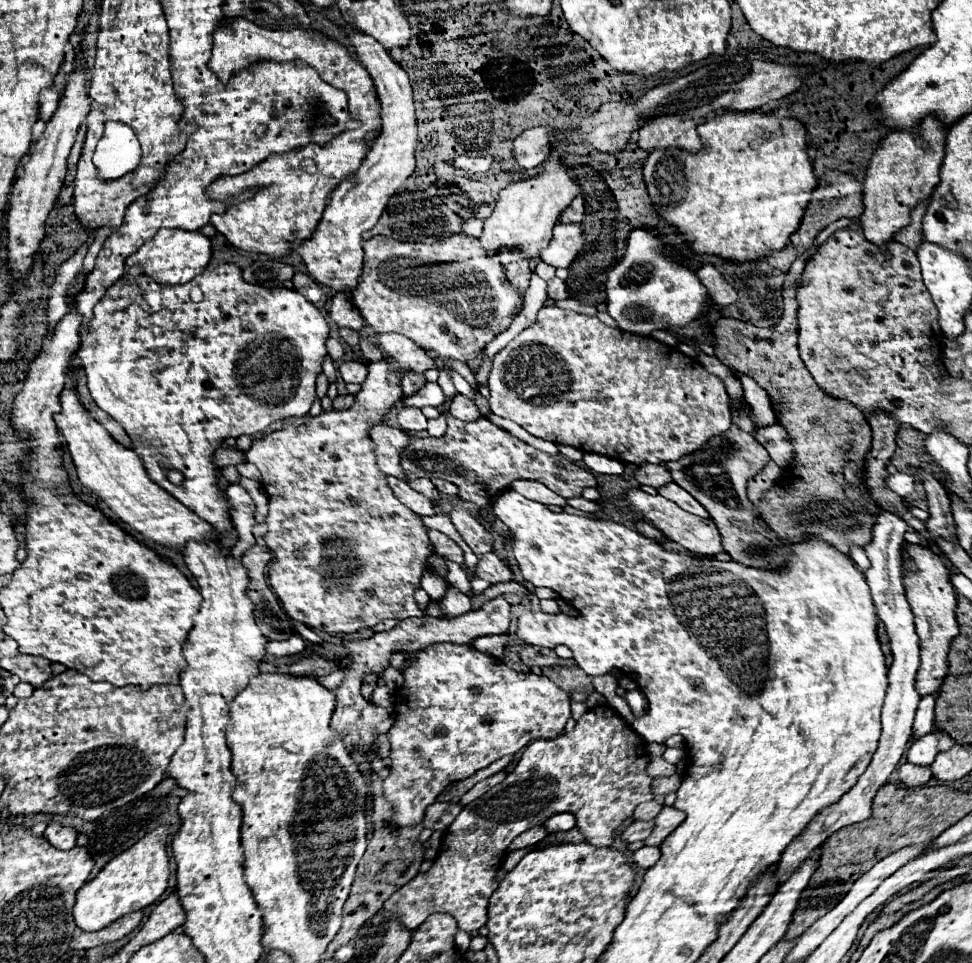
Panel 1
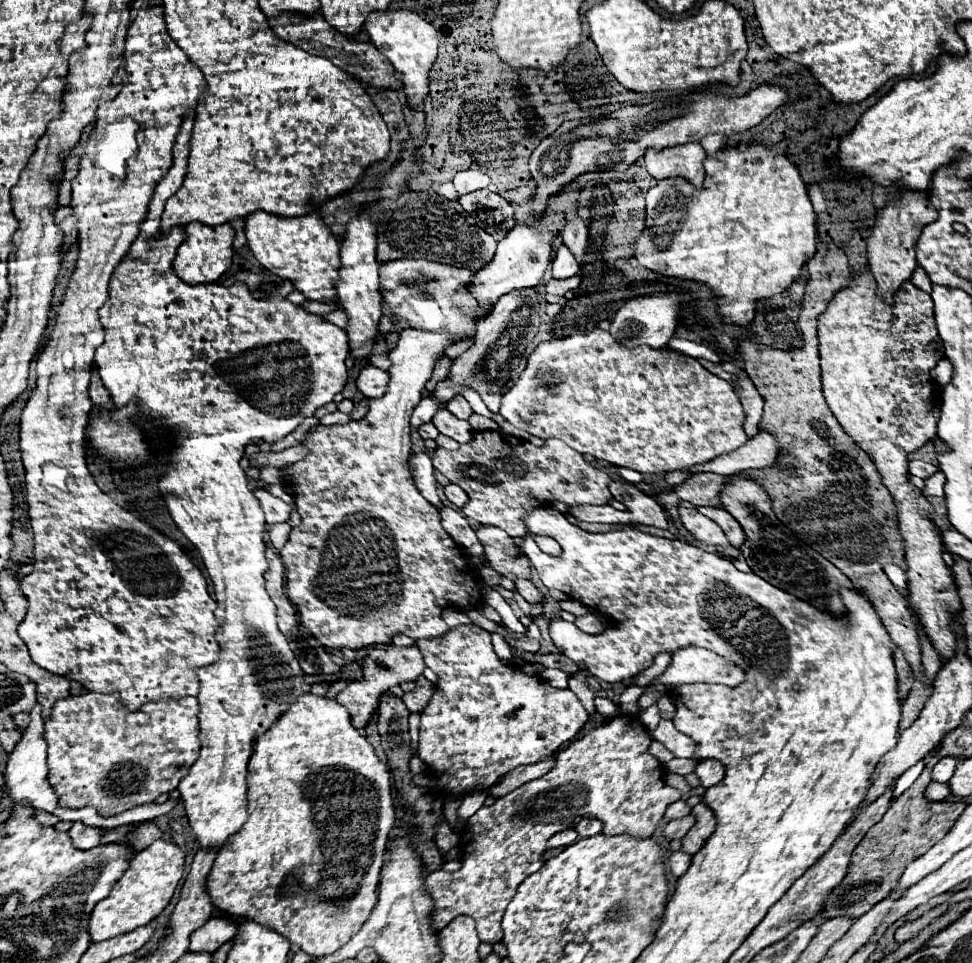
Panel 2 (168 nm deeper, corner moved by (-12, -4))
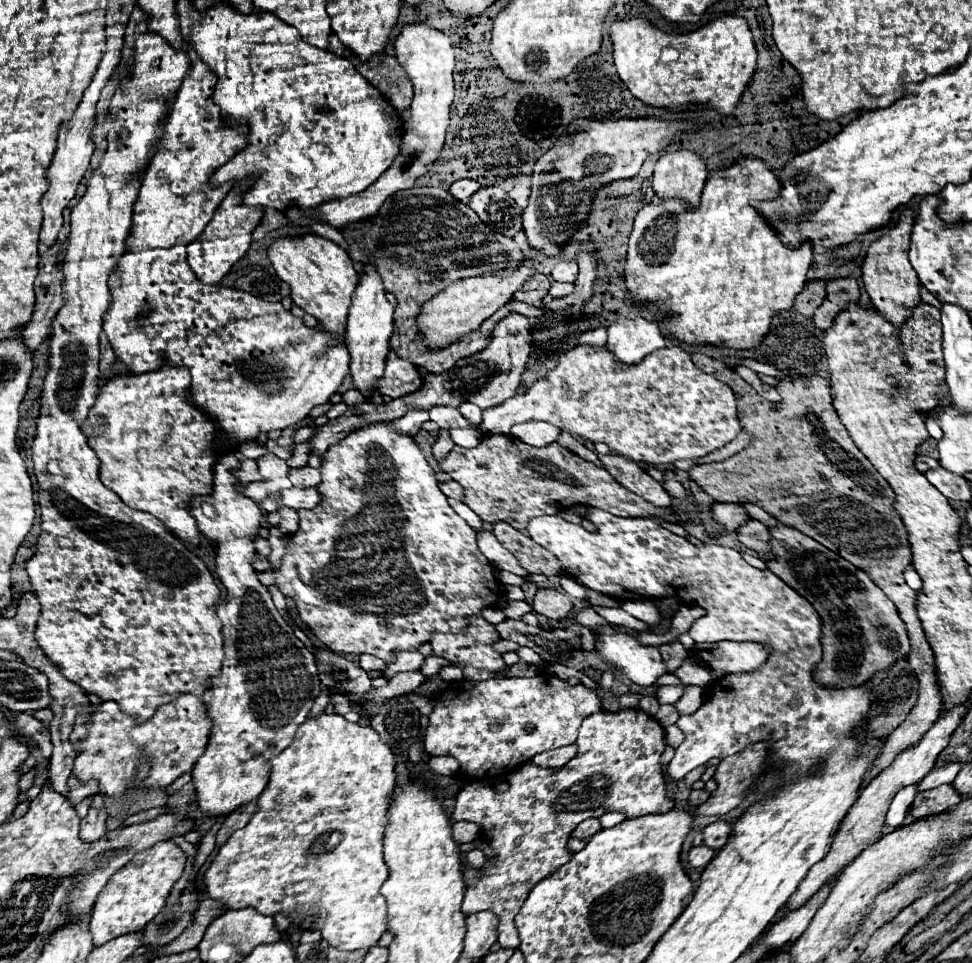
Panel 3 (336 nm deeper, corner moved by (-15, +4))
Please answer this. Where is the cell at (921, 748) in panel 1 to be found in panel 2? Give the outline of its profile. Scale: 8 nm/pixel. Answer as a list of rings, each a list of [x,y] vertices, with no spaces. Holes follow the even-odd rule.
[[[942,758],[936,766],[934,766],[934,772],[932,772],[932,780],[934,782],[948,782],[954,774],[954,768],[956,768],[956,760],[954,758]]]

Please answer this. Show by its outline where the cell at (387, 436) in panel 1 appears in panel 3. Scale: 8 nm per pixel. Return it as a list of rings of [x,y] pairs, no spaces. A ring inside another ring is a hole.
[[[449,500],[449,506],[451,506],[459,516],[463,516],[473,528],[481,528],[481,518],[479,518],[469,506],[465,506],[461,500]]]

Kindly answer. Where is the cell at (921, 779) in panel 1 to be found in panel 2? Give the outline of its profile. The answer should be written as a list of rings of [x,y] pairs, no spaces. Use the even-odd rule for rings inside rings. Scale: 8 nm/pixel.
[[[930,782],[924,792],[926,800],[932,800],[932,802],[942,802],[948,798],[948,794],[950,794],[948,784],[938,784],[938,782]]]

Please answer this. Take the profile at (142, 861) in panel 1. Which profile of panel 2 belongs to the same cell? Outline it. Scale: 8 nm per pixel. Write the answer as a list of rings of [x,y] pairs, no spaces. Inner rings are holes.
[[[156,840],[154,844],[138,852],[130,860],[130,866],[122,874],[122,878],[112,886],[108,898],[104,898],[94,906],[88,928],[92,942],[104,942],[108,938],[146,926],[150,920],[154,920],[170,902],[182,878],[182,872],[184,872],[184,852],[172,842]]]

